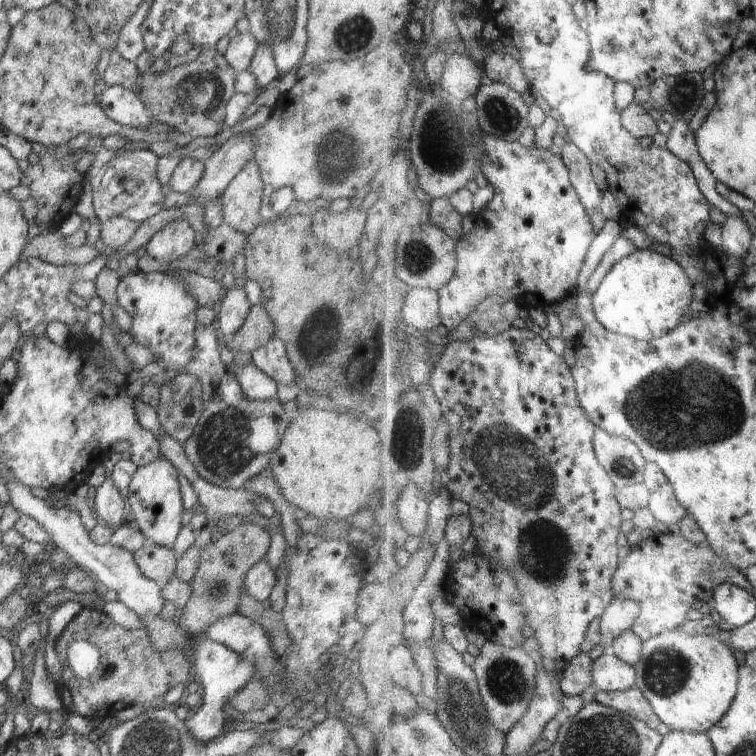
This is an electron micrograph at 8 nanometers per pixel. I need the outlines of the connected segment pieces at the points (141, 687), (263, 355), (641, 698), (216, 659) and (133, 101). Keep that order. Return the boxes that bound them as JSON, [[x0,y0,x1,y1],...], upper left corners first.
[[55,609,189,719],[252,336,298,384],[595,686,663,728],[184,635,258,742],[101,85,154,128]]

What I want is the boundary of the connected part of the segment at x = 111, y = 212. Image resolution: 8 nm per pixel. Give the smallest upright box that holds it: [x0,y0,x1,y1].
[88,149,166,223]

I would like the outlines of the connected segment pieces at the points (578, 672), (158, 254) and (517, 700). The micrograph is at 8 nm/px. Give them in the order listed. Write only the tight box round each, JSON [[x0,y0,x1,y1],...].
[[562,652,595,696],[146,218,195,262],[473,642,540,733]]

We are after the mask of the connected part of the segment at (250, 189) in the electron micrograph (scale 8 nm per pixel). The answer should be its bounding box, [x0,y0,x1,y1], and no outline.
[221,160,264,237]

